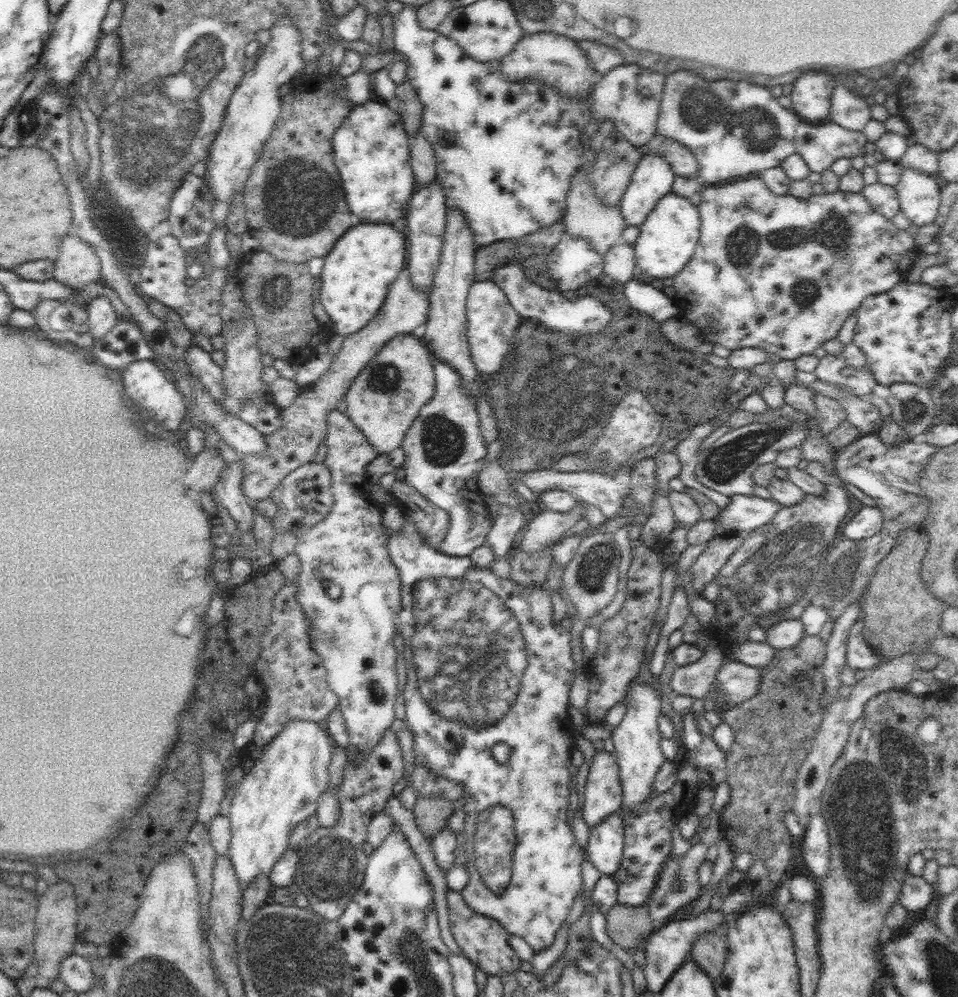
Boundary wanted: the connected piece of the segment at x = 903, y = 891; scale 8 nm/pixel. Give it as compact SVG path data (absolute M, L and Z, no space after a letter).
M909 870L901 884L897 899L909 912L924 910L932 902L934 885L928 884L922 876L914 876Z

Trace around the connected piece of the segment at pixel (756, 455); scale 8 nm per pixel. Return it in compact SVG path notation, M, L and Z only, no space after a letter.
M801 414L798 419L780 416L772 422L750 422L740 427L735 426L714 441L712 446L697 452L695 477L708 488L731 497L734 494L750 496L753 494L755 482L752 471L761 464L774 463L779 452L801 446L807 437L810 424L815 416Z

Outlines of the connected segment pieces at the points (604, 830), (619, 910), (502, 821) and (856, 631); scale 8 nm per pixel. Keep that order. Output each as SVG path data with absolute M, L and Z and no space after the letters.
M616 813L592 827L586 846L588 860L602 873L613 875L623 859L625 829L623 819Z
M617 902L607 912L605 919L608 936L627 951L634 951L659 925L649 915L647 903L632 906Z
M492 806L480 812L474 833L474 860L472 867L483 878L486 887L502 895L511 880L511 870L514 868L514 852L517 837L514 834L513 812L506 806Z
M859 618L849 630L846 648L847 664L864 674L876 668L881 661L881 656L863 638L863 619Z

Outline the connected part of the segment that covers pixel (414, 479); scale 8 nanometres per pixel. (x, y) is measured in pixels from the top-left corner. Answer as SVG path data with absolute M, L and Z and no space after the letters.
M431 354L431 362L435 372L435 391L432 400L420 410L416 420L410 425L402 439L401 447L405 459L401 464L405 472L405 481L413 486L432 504L444 509L450 515L450 528L446 538L438 547L439 552L452 557L469 557L476 548L486 544L488 531L493 525L484 494L479 489L478 477L484 467L486 445L480 434L480 422L477 404L461 386L461 376L449 364Z

